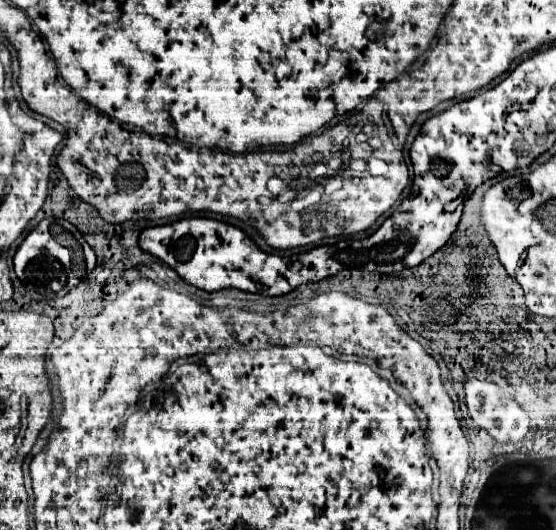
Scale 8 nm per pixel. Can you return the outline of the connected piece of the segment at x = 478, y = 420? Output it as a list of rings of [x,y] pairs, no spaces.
[[[467,379],[465,381],[465,401],[467,401],[469,417],[475,421],[475,425],[485,429],[499,443],[519,443],[525,439],[525,435],[531,429],[529,427],[531,419],[527,411],[513,397],[509,397],[505,389],[501,389],[497,383]]]

